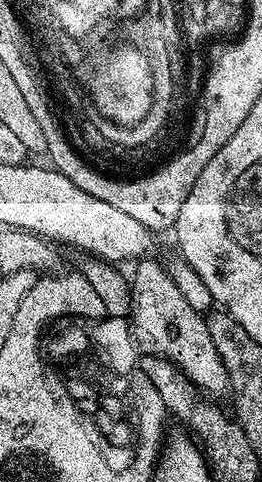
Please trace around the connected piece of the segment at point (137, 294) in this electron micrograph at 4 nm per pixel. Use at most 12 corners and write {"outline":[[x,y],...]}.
{"outline":[[138,260],[133,340],[202,394],[228,394],[208,320],[172,272]]}

